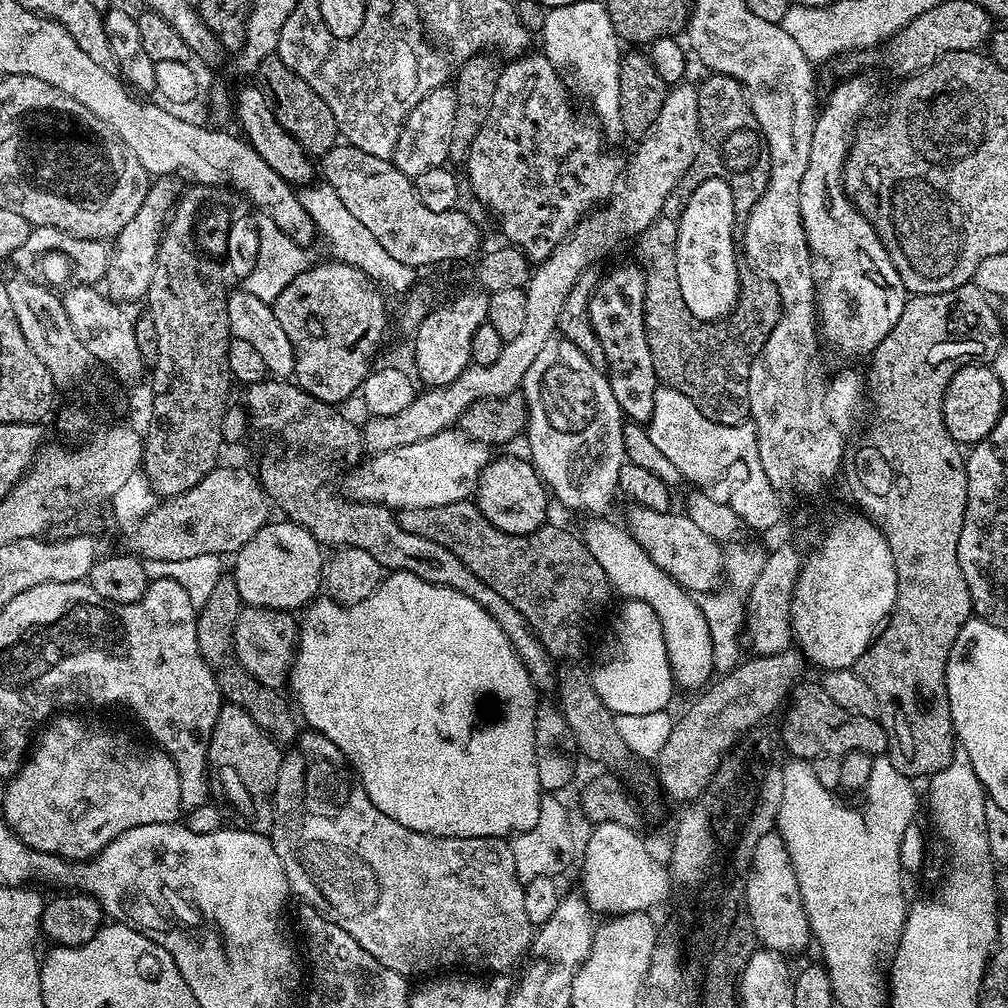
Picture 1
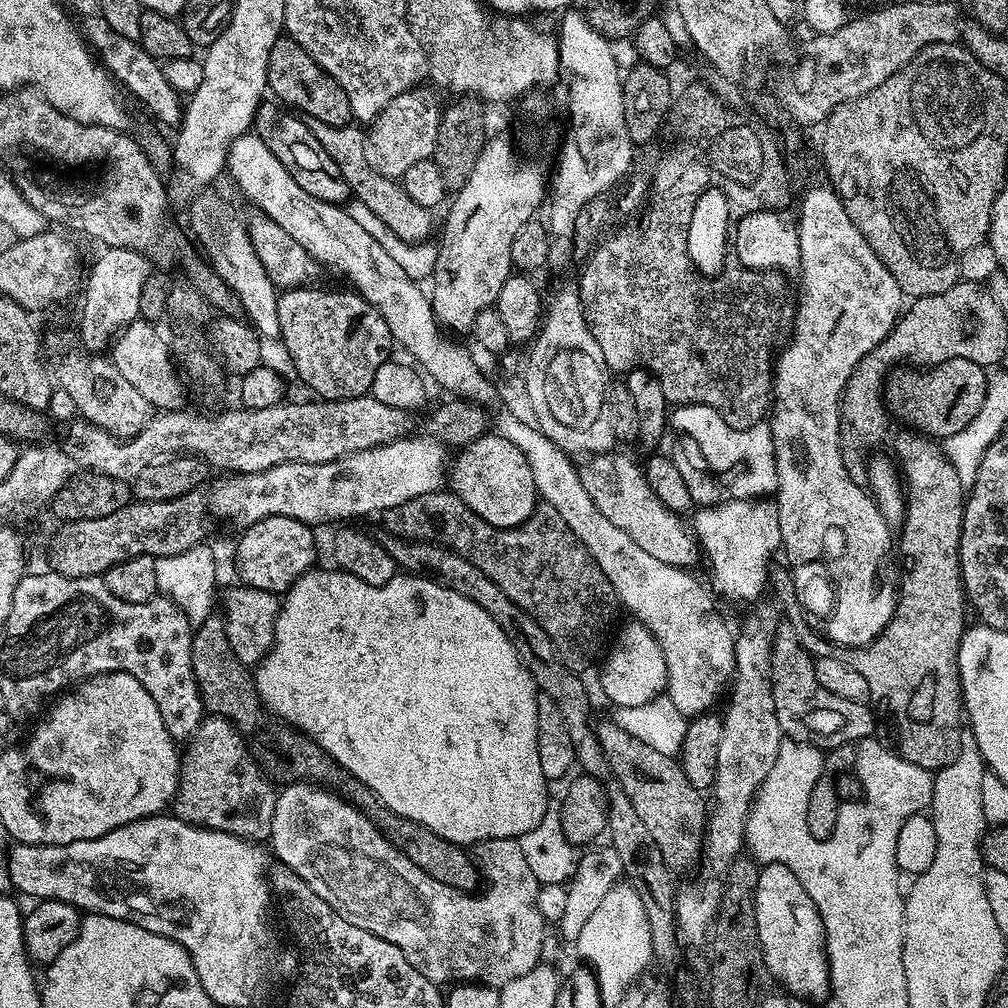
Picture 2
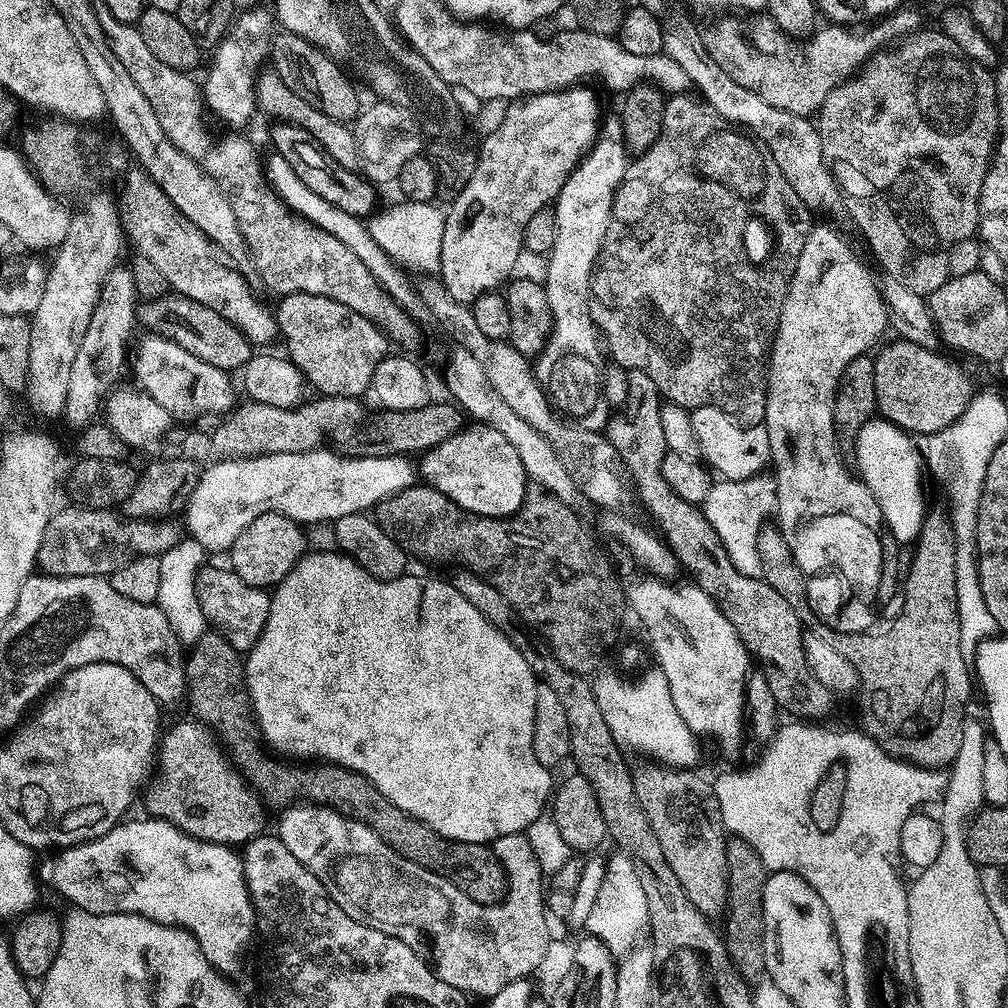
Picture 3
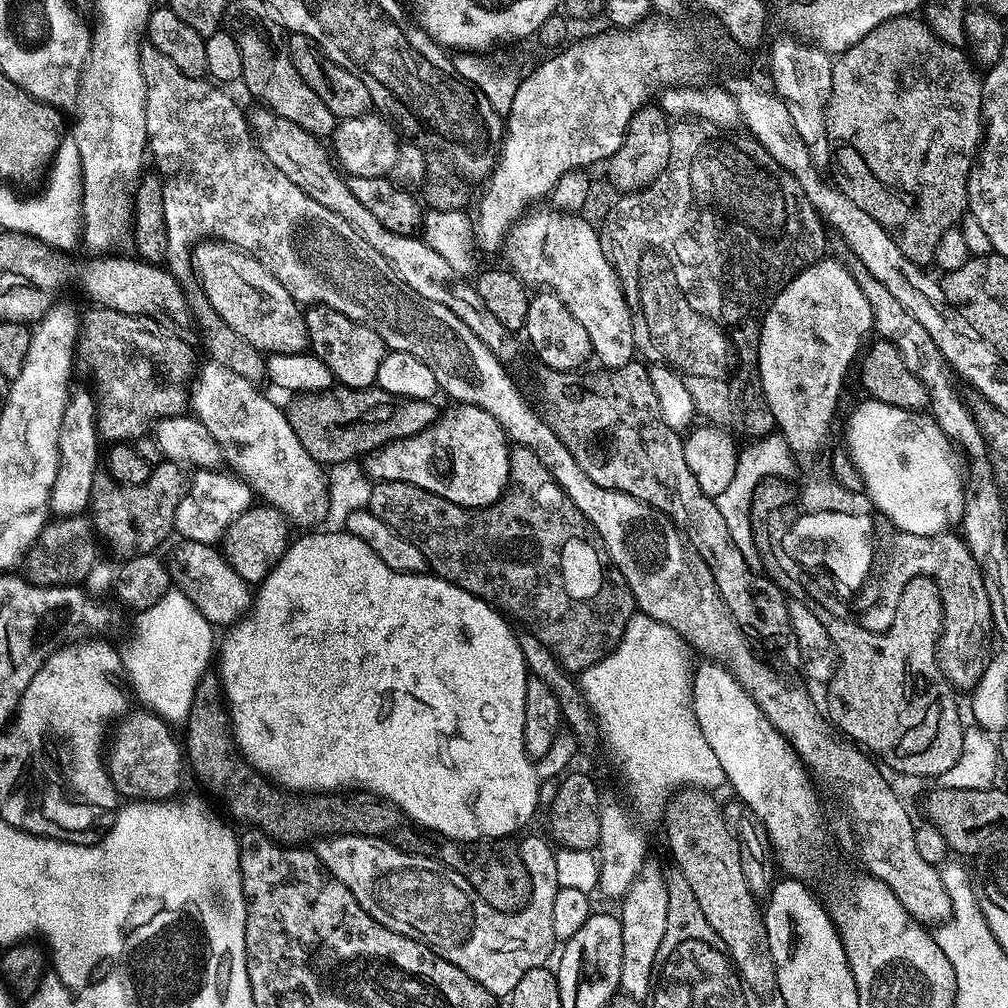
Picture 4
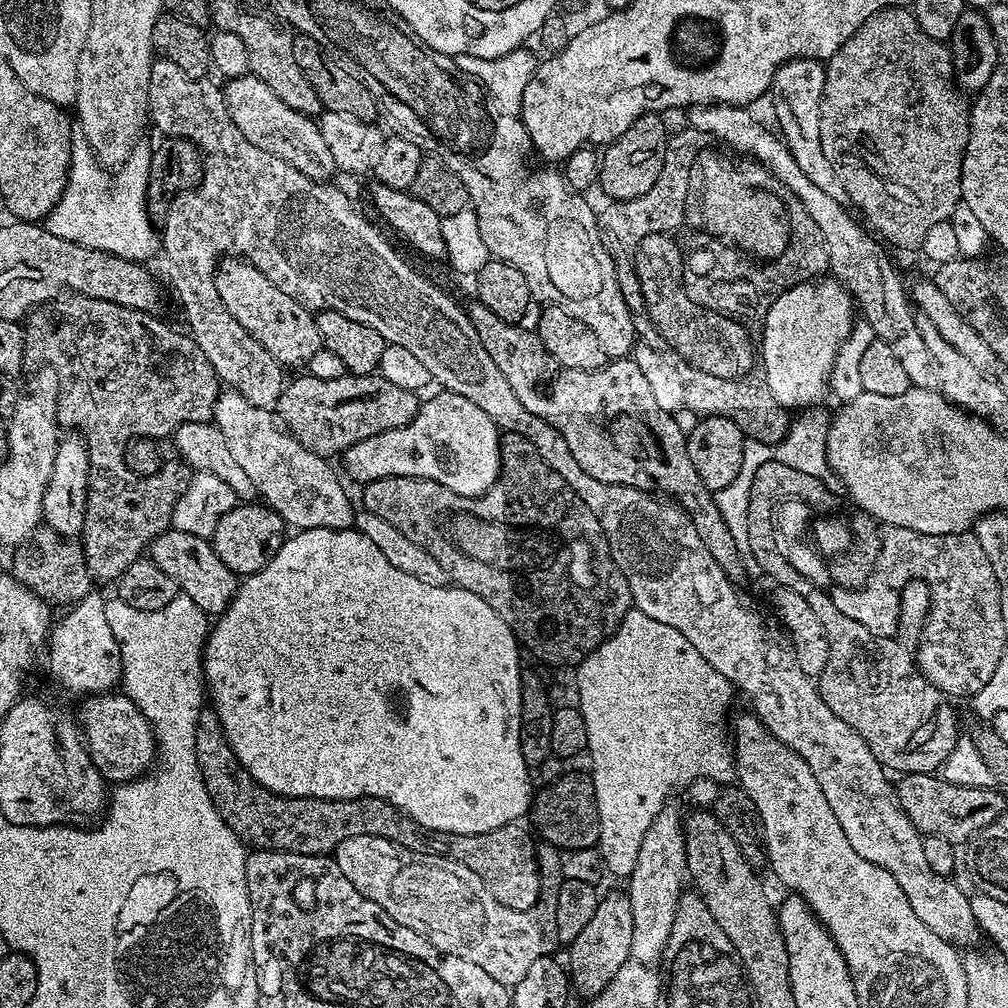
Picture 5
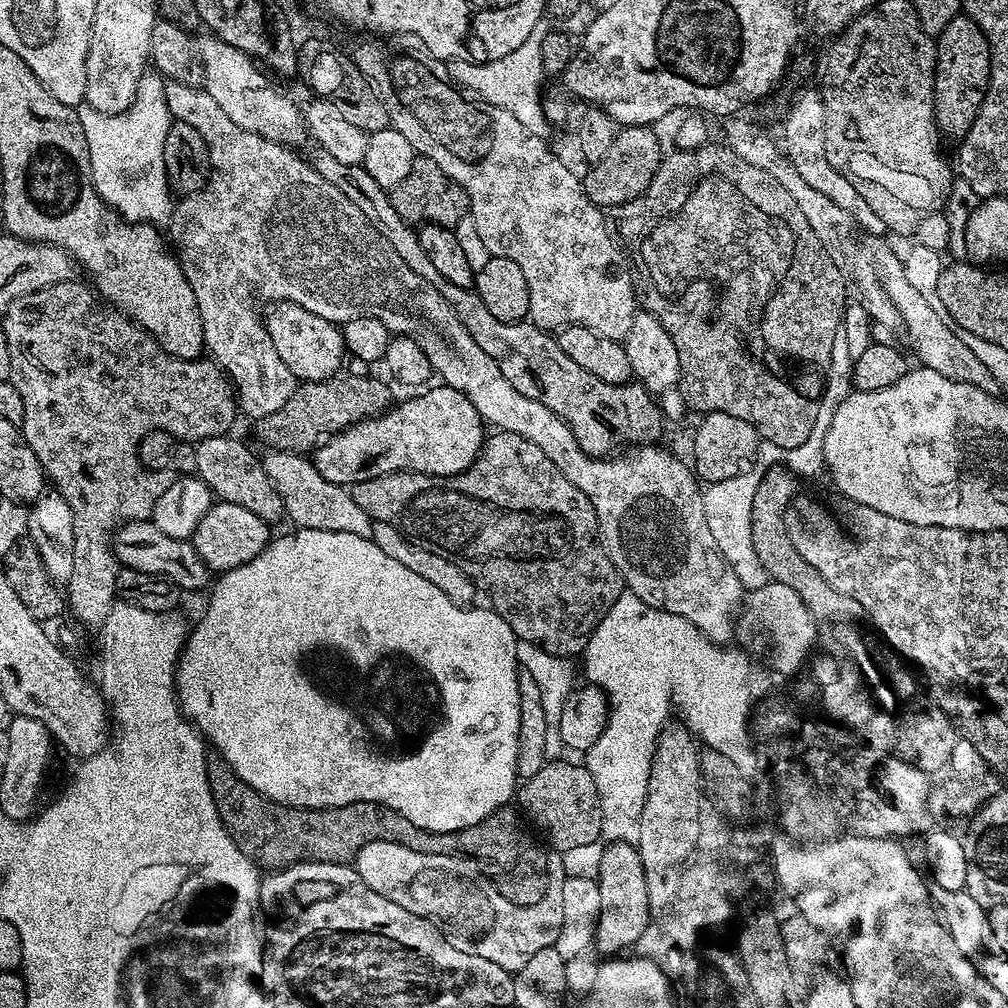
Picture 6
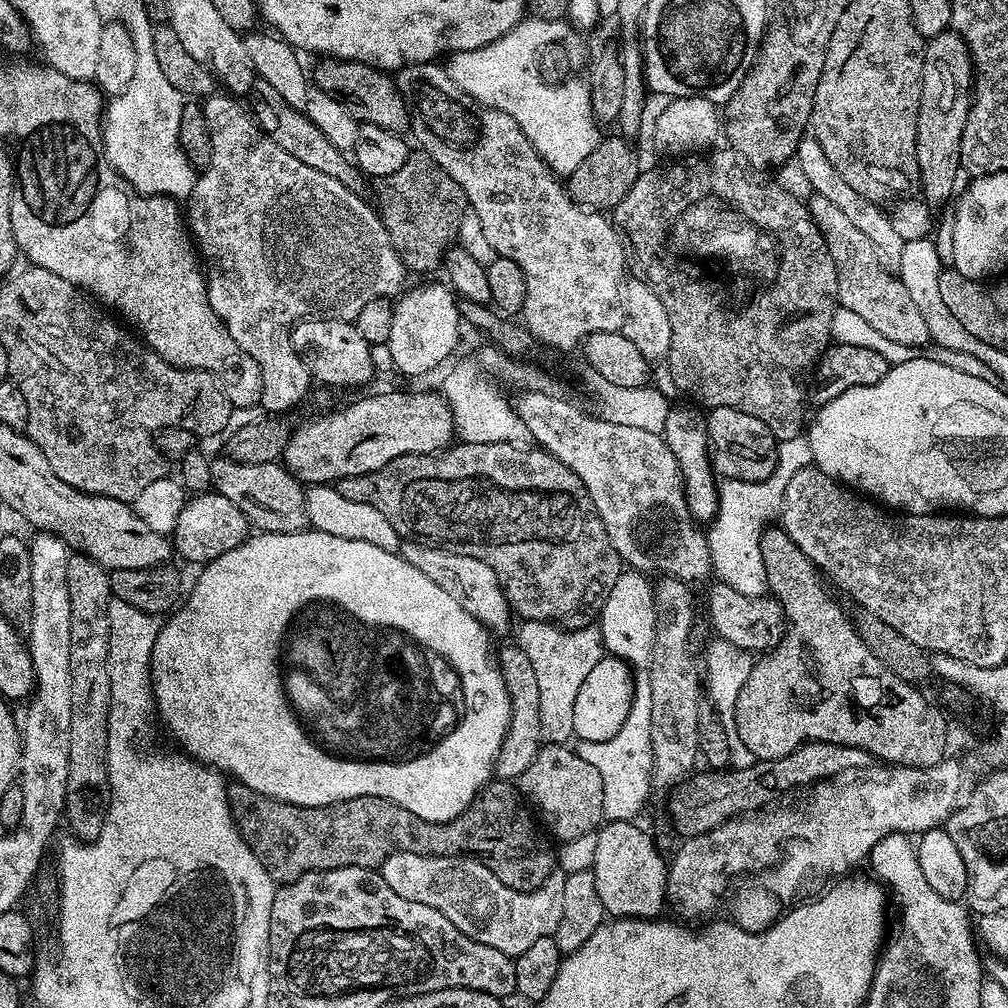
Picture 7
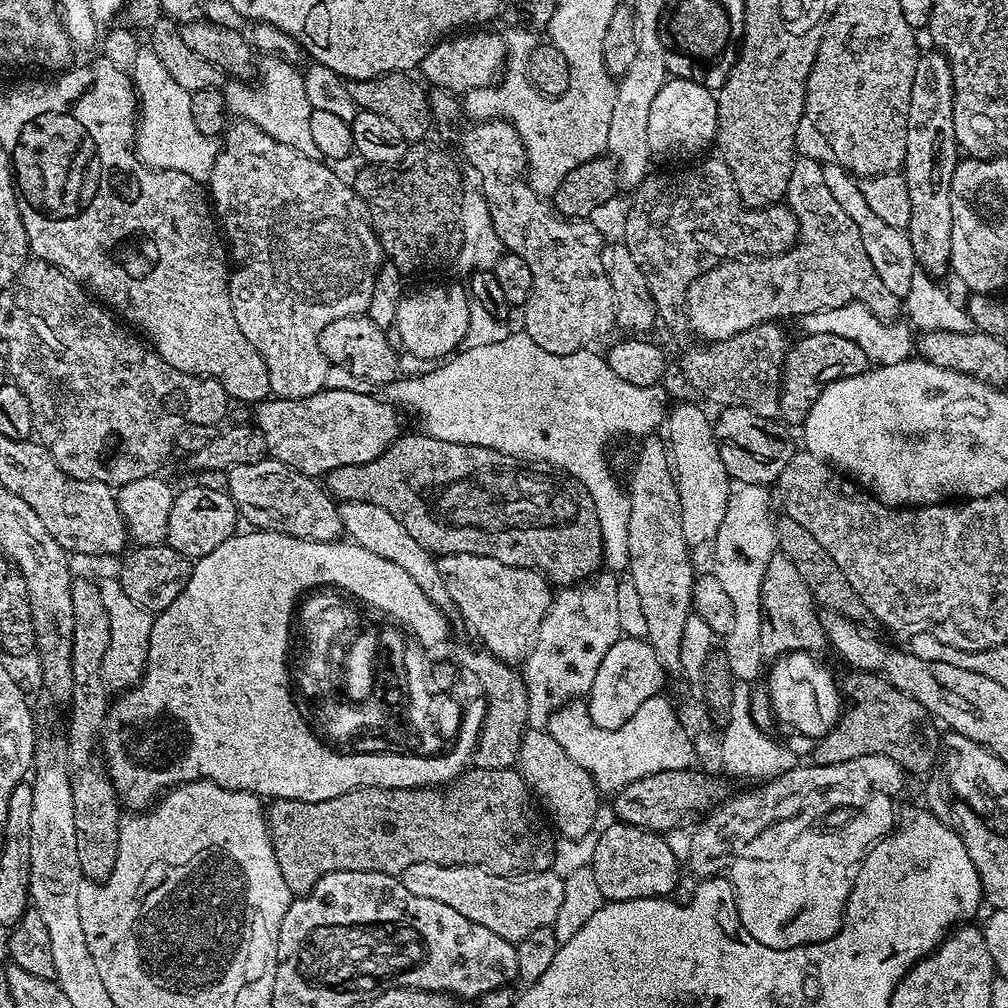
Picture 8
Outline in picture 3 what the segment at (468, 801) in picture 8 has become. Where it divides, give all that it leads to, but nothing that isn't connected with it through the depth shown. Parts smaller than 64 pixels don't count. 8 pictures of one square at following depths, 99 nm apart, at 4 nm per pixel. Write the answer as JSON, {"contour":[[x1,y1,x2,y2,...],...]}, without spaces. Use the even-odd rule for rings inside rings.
{"contour":[[206,630,202,638,191,645,186,656,184,679,186,704,192,707,191,715,212,730,212,735,222,745,236,771,269,809,283,810,305,802,321,808,333,808,347,820,357,820,374,830,374,834,402,854,402,858,410,858,410,862,454,882,458,890,465,892,474,902,499,904,507,896,508,877,504,865,489,845,446,839,424,820,402,810,402,806,394,806,394,802,390,802,390,798,386,798,386,794,382,794,382,790,362,774,340,764,316,762,305,766,273,755,262,743,252,699,248,697,248,688,244,684,244,660,221,632]]}

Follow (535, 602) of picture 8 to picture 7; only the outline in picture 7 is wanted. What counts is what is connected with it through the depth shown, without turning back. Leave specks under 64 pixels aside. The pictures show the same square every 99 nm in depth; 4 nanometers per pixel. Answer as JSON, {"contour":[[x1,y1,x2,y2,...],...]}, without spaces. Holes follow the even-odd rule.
{"contour":[[411,542,401,543,398,552,406,562,410,562,410,566,418,566,418,570,422,570,422,574,426,574,430,582,438,582,438,586,442,586,442,590,446,590,446,594,450,594,450,598,454,598,454,602,458,602,458,606,462,606,466,614,470,614,479,624,484,625,489,633,506,631,508,623,514,620,514,613,504,597,498,578,494,570,486,566,486,562,470,558,466,554,454,554]]}

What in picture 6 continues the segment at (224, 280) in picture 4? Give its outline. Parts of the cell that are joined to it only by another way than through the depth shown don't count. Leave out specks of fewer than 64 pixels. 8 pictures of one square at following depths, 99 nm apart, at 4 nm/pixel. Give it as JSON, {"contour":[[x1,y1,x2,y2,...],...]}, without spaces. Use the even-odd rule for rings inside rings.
{"contour":[[276,302,266,312,264,325,270,334,270,342,274,342,274,350,278,350,278,358,290,366,297,381,329,380,341,371,346,360,344,333,332,321,318,314,310,314,297,304]]}

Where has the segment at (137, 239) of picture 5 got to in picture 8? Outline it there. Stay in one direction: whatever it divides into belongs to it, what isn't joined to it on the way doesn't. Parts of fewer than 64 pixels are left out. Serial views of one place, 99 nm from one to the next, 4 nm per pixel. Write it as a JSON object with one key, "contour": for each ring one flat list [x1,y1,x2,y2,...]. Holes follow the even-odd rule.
{"contour":[[142,46,130,69,138,103,136,147,137,156,155,170,178,170,200,183,207,183,220,151,213,137,203,135,190,115,191,93,167,73,150,46]]}

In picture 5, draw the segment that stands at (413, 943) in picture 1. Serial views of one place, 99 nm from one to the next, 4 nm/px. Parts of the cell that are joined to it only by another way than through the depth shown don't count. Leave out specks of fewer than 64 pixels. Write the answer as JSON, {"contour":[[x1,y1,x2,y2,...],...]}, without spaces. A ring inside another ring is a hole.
{"contour":[[355,836,346,838,346,842,338,845,334,853,334,859,338,870,350,878,350,886,358,890,370,902,382,906,394,922,402,926,410,926,418,934,422,934,439,952,447,956,466,958,466,962,474,962,474,966,482,966,490,978,498,982,514,986,522,982,526,970,530,970,533,962,538,958,553,955,560,944,558,938,558,926,556,925,556,907,558,906,558,890,565,876,560,861,561,850,552,844,541,843,536,849,536,861,540,867,540,897,530,910,510,910,502,906,490,894,490,890,470,870,470,866,462,866,462,862,451,860,443,854,423,856,420,852,406,850,386,838,374,838,373,836]]}

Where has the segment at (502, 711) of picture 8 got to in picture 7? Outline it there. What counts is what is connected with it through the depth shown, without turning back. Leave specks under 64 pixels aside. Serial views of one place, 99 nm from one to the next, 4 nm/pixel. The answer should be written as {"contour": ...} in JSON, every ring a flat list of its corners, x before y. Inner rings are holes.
{"contour":[[510,642,498,652,498,667,502,678,506,682,506,690,510,696,510,726,504,735,502,746,496,755,495,775,499,779,516,782,524,770,538,754,542,741,539,734,538,687,534,675,533,664,526,658,516,642]]}

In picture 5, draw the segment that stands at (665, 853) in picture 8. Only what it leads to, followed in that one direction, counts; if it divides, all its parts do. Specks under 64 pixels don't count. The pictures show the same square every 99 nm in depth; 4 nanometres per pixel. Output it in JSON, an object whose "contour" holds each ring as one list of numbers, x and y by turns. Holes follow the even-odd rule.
{"contour":[[625,891,610,892,597,901,594,915,586,927,572,940,569,945,570,962,568,961,569,977,573,987,594,996,611,982,618,968,631,959,631,935,633,918,630,902]]}

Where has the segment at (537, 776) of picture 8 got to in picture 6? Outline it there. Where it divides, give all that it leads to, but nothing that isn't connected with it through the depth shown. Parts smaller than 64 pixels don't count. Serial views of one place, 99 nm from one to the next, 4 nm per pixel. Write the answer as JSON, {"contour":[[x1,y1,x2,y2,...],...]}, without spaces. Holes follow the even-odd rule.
{"contour":[[561,759,544,764,542,770,534,774,533,778,526,780,518,790,518,802,524,806,523,811,537,828,542,828,548,834,555,851,563,852,568,848,592,844,601,839,601,802,598,798,597,787,594,784,593,775,590,774,587,765,574,764]]}

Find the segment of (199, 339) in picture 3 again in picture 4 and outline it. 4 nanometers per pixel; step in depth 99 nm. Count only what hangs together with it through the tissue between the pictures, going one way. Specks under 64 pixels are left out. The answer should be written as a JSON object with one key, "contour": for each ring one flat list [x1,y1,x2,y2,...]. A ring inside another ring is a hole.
{"contour":[[110,256,106,260,98,260,84,272,84,286,93,305,110,310,118,310,131,316,146,316,154,321,163,331,177,336,179,340,188,342,192,336,192,308,188,305,188,296,184,293,181,281,173,276,167,267,159,264,147,264,139,258,127,260,124,256]]}

